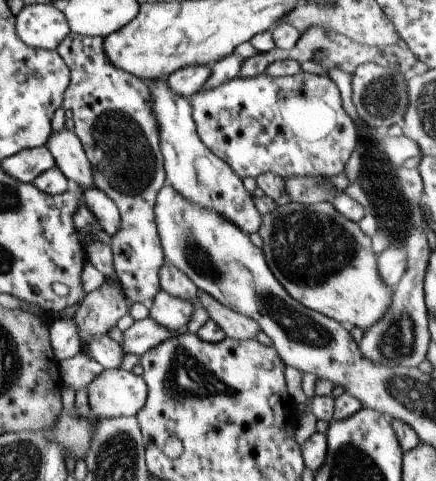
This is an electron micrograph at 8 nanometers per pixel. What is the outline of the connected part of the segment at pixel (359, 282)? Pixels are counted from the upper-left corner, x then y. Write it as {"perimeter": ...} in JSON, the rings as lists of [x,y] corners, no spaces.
{"perimeter":[[[329,201],[313,205],[292,202],[277,206],[273,213],[262,216],[258,233],[264,242],[262,250],[271,273],[303,307],[340,324],[349,322],[363,331],[374,326],[389,311],[393,289],[379,277],[378,254],[373,250],[371,238],[361,231],[357,223],[344,218]]]}

